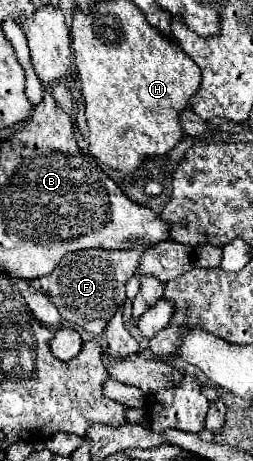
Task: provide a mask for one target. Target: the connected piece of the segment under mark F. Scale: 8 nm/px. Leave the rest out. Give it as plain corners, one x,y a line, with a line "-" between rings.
93,248
75,251
65,255
53,273
35,279
31,285
51,299
63,321
75,323
93,335
103,335
105,325
126,300
125,283
133,275
133,269
137,269
137,257
141,253
145,253
145,249
123,251

